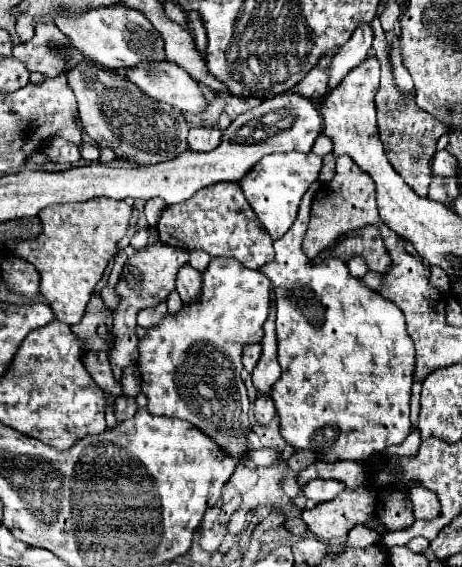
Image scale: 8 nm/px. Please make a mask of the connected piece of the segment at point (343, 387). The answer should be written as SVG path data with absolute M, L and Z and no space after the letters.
M315 181L307 195L303 195L299 215L293 227L275 241L275 259L261 267L273 283L273 301L277 307L277 347L279 365L283 369L281 379L273 385L271 399L275 401L281 435L297 447L309 449L321 455L323 461L365 461L367 457L405 441L411 431L409 423L409 395L413 383L413 341L405 331L405 319L399 307L393 307L387 299L381 299L377 291L369 289L359 277L353 277L347 263L329 257L321 263L313 263L301 243L309 225L311 201L319 189Z

